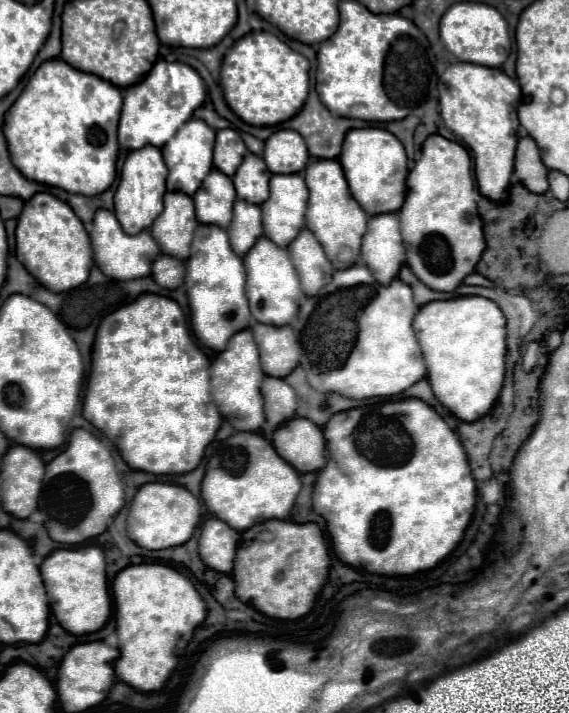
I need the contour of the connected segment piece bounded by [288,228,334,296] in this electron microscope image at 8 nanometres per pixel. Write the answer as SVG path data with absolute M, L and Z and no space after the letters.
M302 230L298 238L288 246L294 268L298 270L298 278L302 282L302 290L306 296L314 296L330 282L334 268L326 258L320 242L310 234L310 230Z

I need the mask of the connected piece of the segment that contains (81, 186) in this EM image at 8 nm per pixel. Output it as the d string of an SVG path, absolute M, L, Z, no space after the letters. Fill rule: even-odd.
M62 58L46 60L30 78L20 98L4 118L4 134L8 140L10 158L16 170L34 182L62 188L72 194L96 196L110 188L116 178L116 156L119 144L116 128L122 110L122 92L94 74L80 72L66 64Z

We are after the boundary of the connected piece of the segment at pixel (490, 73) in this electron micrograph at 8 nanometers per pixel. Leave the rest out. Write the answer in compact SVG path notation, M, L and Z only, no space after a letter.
M454 62L440 76L440 114L444 124L464 140L474 154L474 174L478 190L496 204L506 204L510 194L510 176L514 172L514 152L518 144L518 104L522 90L500 68Z

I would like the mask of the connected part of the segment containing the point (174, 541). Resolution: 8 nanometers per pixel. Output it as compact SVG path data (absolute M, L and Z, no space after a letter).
M150 482L144 484L128 510L128 536L146 550L162 550L180 546L190 540L200 522L200 504L184 486Z

